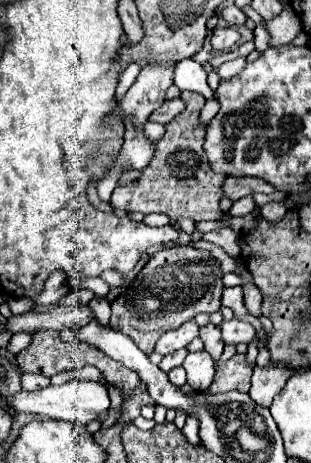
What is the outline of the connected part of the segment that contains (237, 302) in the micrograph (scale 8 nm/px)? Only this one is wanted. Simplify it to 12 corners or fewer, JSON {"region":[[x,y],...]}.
{"region":[[242,286],[224,288],[222,306],[234,316],[262,328],[260,320],[248,312]]}

